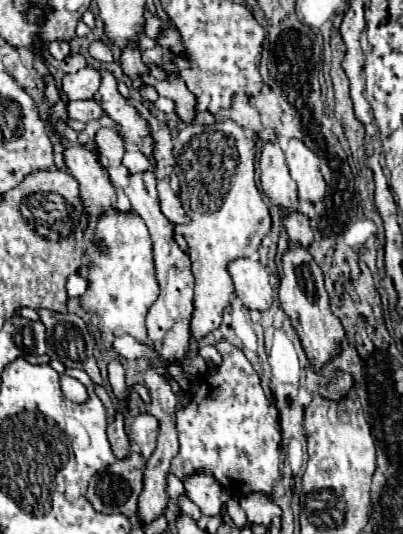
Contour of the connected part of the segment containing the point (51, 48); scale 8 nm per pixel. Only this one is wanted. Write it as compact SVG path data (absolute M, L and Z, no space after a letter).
M67 41L49 43L49 45L47 45L47 53L49 53L53 59L61 61L61 59L65 59L65 57L69 55L69 43L67 43Z

